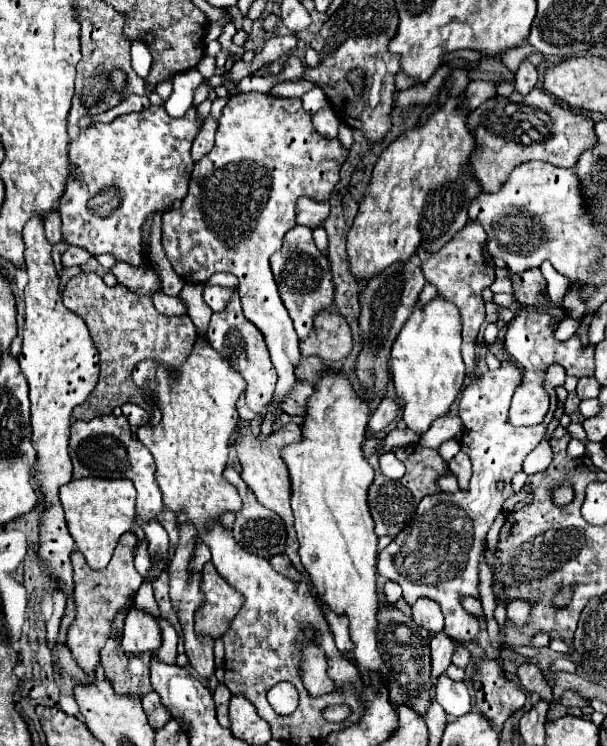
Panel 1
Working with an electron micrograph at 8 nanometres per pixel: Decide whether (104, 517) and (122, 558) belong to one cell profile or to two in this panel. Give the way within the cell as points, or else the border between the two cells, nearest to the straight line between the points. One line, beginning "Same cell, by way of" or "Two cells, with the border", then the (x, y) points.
Two cells, with the border (98, 571), (105, 569), (110, 563), (117, 543), (121, 535), (125, 533), (133, 532), (138, 537), (138, 543), (132, 550), (134, 555)

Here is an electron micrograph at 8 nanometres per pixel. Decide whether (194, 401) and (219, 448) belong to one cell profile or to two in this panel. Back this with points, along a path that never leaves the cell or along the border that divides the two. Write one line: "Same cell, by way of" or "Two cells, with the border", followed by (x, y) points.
Same cell, by way of (209, 407), (220, 443)

